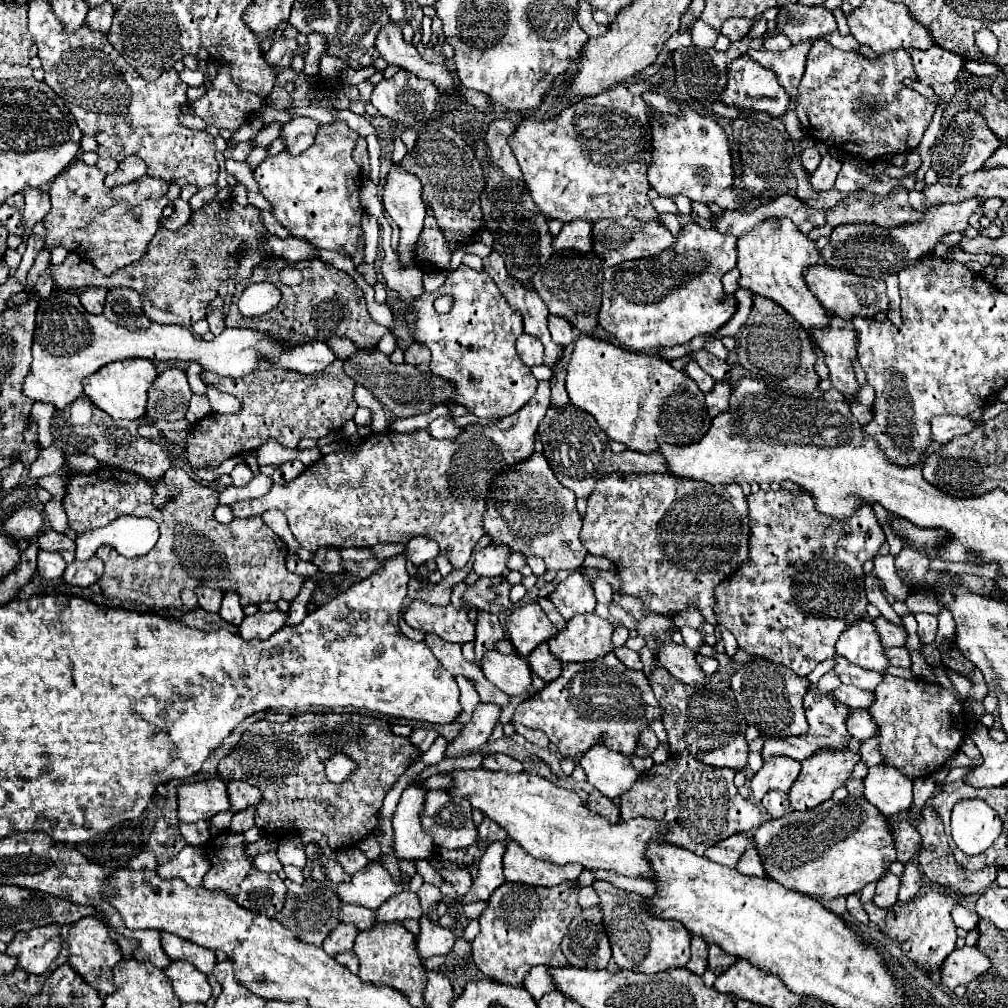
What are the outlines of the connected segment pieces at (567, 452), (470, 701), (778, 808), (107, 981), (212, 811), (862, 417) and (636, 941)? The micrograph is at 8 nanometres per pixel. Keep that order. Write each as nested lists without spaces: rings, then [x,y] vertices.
[[[566,405],[564,409],[550,407],[538,425],[538,433],[542,439],[544,457],[550,463],[550,469],[554,471],[556,479],[564,487],[568,487],[576,493],[576,499],[588,499],[596,481],[602,475],[608,475],[614,471],[630,473],[630,471],[650,469],[650,471],[664,471],[666,473],[664,461],[658,453],[646,455],[646,453],[638,453],[638,451],[630,451],[630,449],[626,449],[622,453],[612,453],[608,447],[608,437],[598,427],[596,419],[590,413],[586,413],[574,405]]]
[[[458,675],[458,677],[456,677],[456,683],[458,684],[458,687],[460,687],[460,693],[462,693],[462,697],[460,697],[462,709],[470,715],[470,713],[480,705],[480,697],[478,697],[478,693],[476,693],[474,685],[472,685],[472,683],[468,683],[468,679],[466,679],[466,677]]]
[[[770,791],[764,795],[762,799],[762,805],[764,809],[772,815],[772,817],[784,817],[788,815],[790,811],[794,811],[792,807],[788,807],[788,795],[786,793],[780,793],[780,791]]]
[[[84,917],[70,927],[70,959],[68,963],[94,987],[100,995],[110,995],[116,991],[116,983],[112,981],[112,969],[124,961],[120,949],[116,949],[116,941],[112,941],[108,925],[100,917]]]
[[[222,779],[184,783],[178,787],[178,819],[196,823],[210,819],[220,811],[228,811],[228,789]]]
[[[849,403],[850,410],[861,425],[872,420],[871,408],[860,403]]]
[[[596,881],[592,887],[600,897],[602,925],[606,927],[612,945],[612,959],[618,963],[620,969],[654,975],[672,967],[684,967],[690,961],[692,935],[682,929],[680,921],[656,917],[656,913],[652,913],[652,909],[642,903],[642,897],[626,893],[608,881]]]

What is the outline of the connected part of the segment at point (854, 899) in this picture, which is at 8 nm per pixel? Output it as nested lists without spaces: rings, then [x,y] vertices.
[[[848,895],[846,897],[848,899],[848,911],[850,911],[850,915],[854,917],[854,919],[858,919],[860,923],[868,923],[868,915],[864,913],[864,907],[862,907],[862,903],[860,903],[860,895]]]

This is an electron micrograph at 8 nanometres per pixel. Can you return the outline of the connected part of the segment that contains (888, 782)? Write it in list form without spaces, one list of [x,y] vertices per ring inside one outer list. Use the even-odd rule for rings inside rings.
[[[874,765],[864,779],[864,797],[884,815],[894,817],[912,805],[912,781],[898,769]]]

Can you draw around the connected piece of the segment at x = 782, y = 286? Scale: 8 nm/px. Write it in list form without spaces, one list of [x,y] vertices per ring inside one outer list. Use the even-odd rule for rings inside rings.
[[[766,219],[760,223],[760,227],[754,227],[752,231],[738,237],[738,269],[742,273],[740,287],[750,289],[756,295],[768,297],[776,303],[780,303],[800,325],[810,329],[812,325],[826,327],[828,317],[826,309],[822,309],[820,301],[810,293],[806,287],[802,273],[806,267],[816,265],[820,259],[820,253],[800,229],[788,221],[788,219]]]

